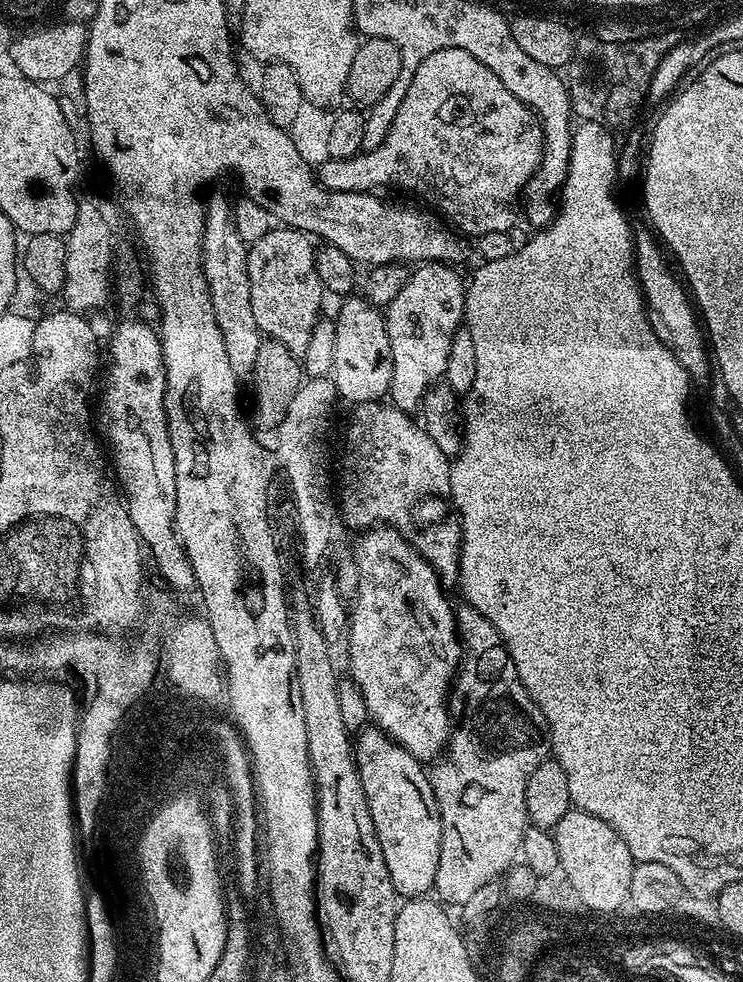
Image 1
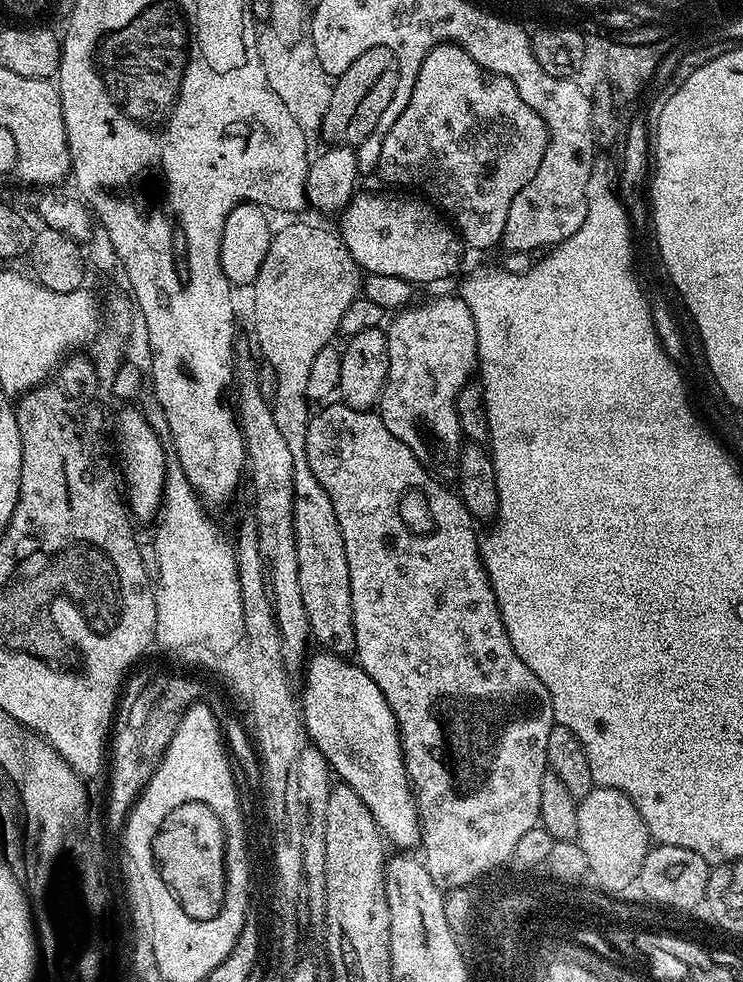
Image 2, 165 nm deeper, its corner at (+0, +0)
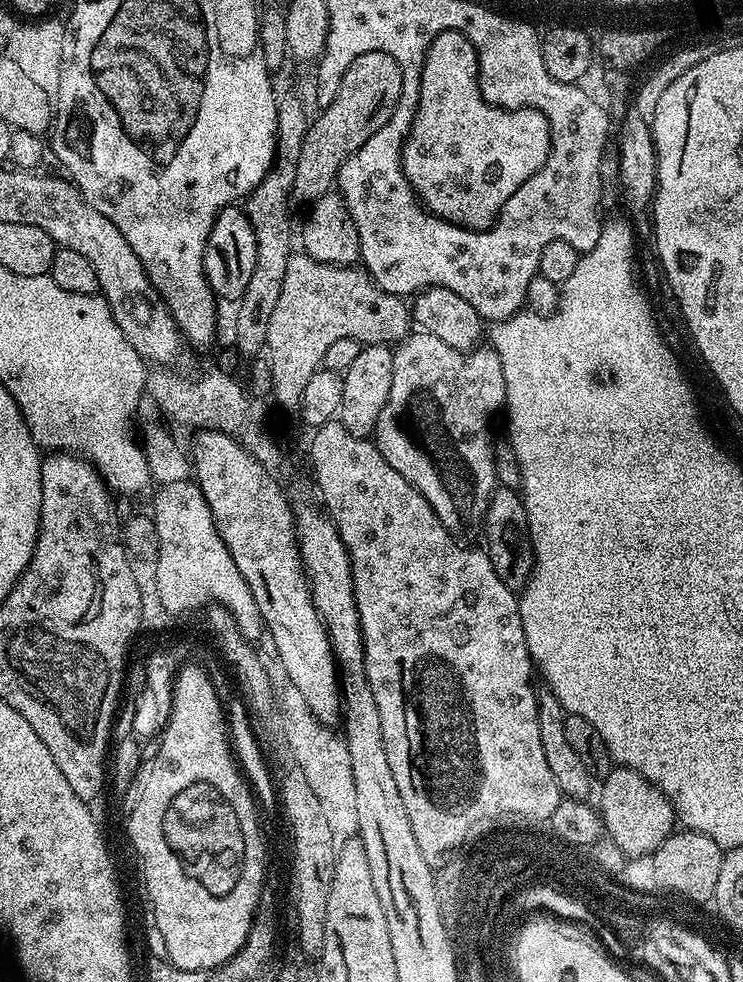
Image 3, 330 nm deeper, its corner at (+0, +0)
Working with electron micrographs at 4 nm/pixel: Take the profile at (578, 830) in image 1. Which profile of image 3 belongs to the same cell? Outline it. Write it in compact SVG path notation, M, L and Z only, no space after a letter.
M616 766L599 787L600 817L605 826L612 828L612 837L620 840L620 848L628 848L631 854L648 855L658 850L658 846L662 846L662 842L672 835L677 823L676 811L672 809L671 802L642 774Z

